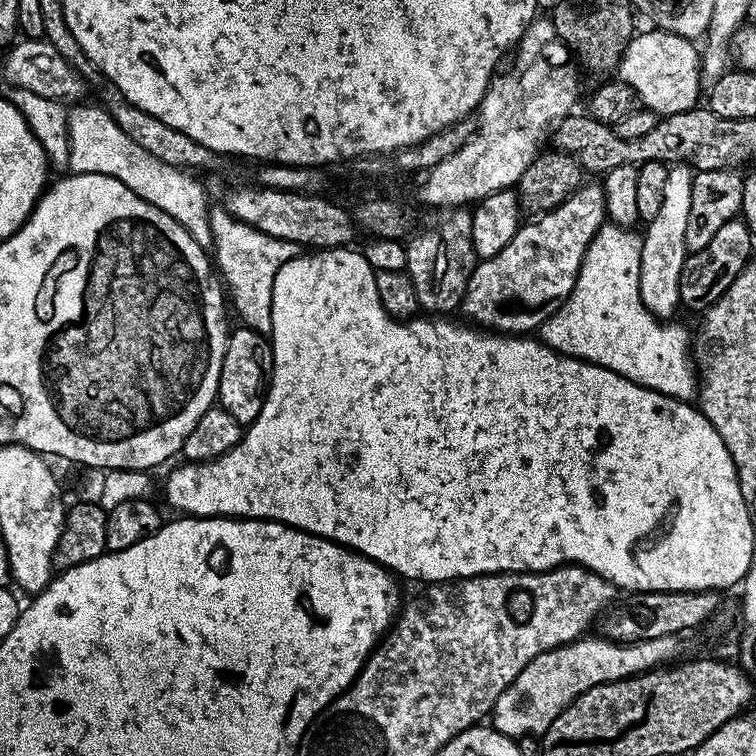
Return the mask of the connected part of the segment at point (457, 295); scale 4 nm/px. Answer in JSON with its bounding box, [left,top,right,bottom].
[406,207,478,314]

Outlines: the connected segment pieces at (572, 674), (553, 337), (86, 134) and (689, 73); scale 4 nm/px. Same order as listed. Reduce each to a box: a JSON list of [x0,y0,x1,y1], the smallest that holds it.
[[490,637,682,738],[538,222,698,401],[67,102,214,251],[618,30,702,117]]

